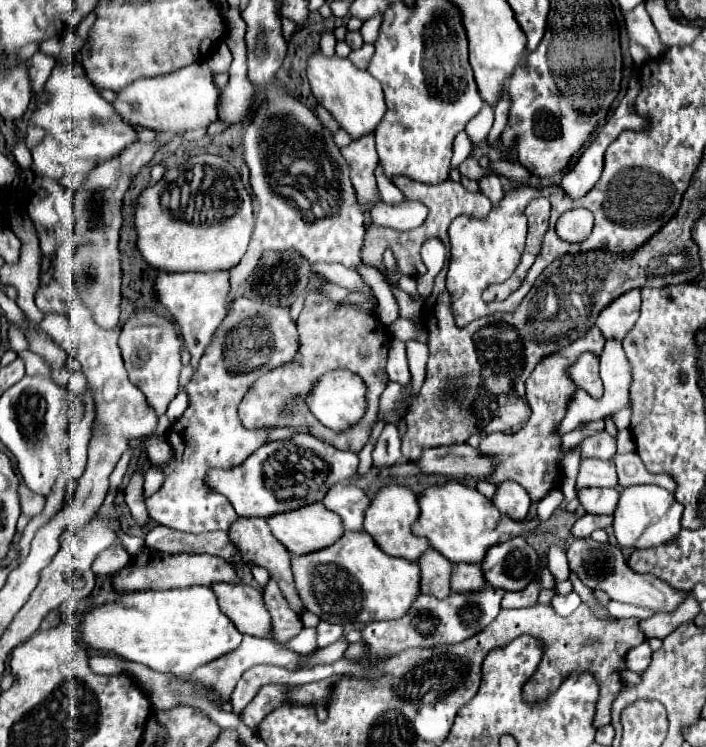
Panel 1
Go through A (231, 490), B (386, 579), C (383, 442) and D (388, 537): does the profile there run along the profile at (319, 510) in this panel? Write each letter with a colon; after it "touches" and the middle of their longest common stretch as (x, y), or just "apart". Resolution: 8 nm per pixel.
A: touches (293, 509)
B: touches (319, 548)
C: apart
D: apart

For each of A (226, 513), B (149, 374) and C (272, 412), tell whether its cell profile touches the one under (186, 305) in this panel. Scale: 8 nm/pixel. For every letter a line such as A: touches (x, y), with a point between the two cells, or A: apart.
A: touches (212, 336)
B: touches (177, 331)
C: apart

